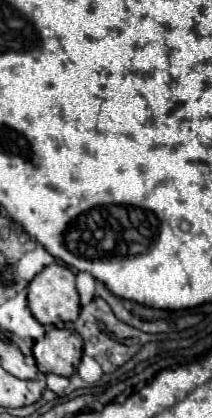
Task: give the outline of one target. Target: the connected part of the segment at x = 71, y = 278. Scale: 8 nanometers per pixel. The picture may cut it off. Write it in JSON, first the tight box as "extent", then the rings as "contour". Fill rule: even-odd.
{"extent":[27,263,81,325],"contour":[[[51,263],[29,281],[27,305],[41,325],[75,321],[81,311],[75,273],[61,263]]]}

